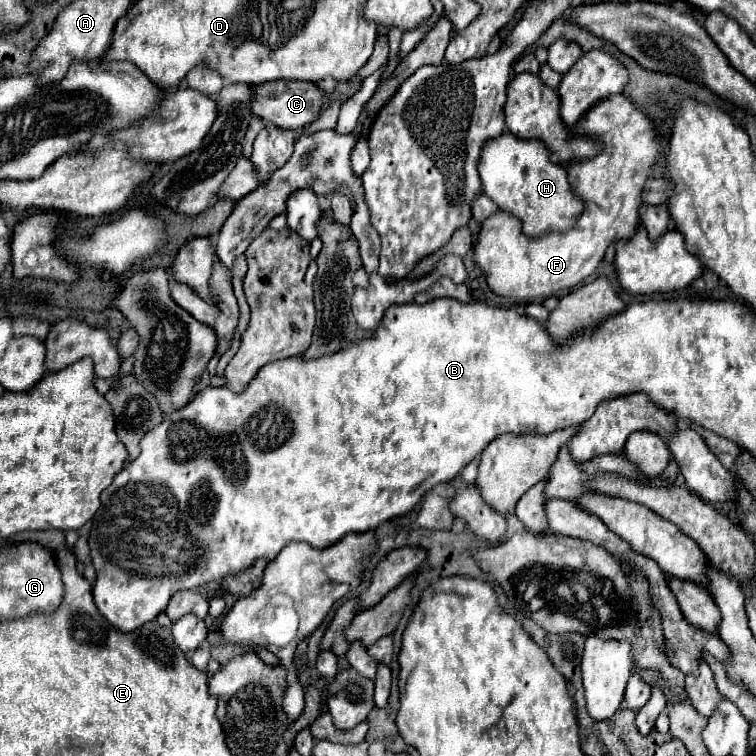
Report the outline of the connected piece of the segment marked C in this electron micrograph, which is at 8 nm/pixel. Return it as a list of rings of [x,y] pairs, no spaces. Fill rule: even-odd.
[[[262,82],[252,88],[250,110],[256,116],[280,128],[300,130],[318,118],[318,112],[322,108],[322,98],[324,98],[324,92],[320,92],[318,86],[312,82]]]

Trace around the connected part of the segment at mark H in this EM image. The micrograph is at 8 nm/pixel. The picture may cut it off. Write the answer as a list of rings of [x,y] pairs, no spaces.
[[[508,130],[498,138],[490,138],[490,142],[482,146],[478,174],[482,192],[490,196],[500,210],[508,210],[520,218],[528,236],[562,232],[572,226],[584,210],[582,200],[572,194],[566,168],[550,162],[550,152],[540,140],[522,140]]]

